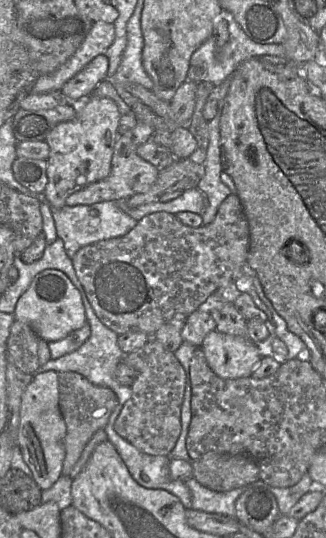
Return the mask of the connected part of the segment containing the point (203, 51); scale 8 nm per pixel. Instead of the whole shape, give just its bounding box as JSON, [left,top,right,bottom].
[187,18,285,86]

